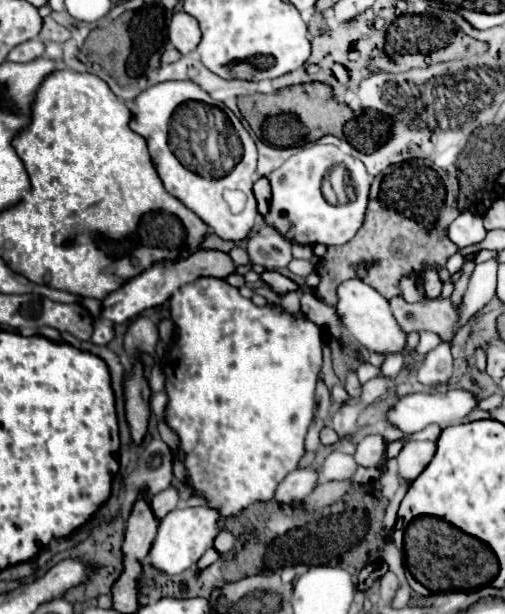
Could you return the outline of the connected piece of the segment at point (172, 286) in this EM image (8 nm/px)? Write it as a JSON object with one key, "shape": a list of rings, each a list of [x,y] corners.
{"shape":[[[197,250],[187,258],[179,258],[177,262],[159,262],[153,264],[149,270],[141,272],[139,276],[135,276],[133,280],[129,280],[123,288],[111,292],[105,300],[103,300],[103,308],[99,318],[105,318],[113,324],[125,324],[129,320],[133,320],[133,316],[141,314],[147,308],[155,308],[155,306],[163,306],[177,288],[181,288],[183,284],[195,282],[197,278],[203,276],[213,276],[213,278],[227,278],[229,274],[235,272],[235,266],[231,262],[231,258],[225,252],[215,252],[215,250]]]}

